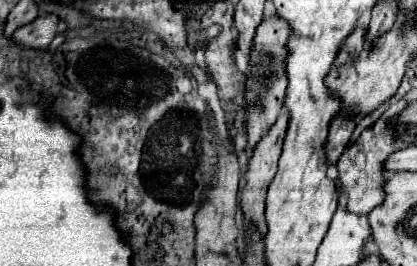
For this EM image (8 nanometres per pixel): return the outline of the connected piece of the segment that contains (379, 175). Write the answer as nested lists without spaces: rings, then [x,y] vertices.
[[[384,119],[386,127],[380,135],[374,135],[374,129],[368,127],[362,131],[362,135],[356,139],[354,145],[340,157],[338,169],[340,169],[340,183],[342,189],[348,193],[348,211],[368,215],[376,205],[384,201],[384,183],[386,183],[386,159],[396,151],[396,135],[394,127],[388,119]]]

